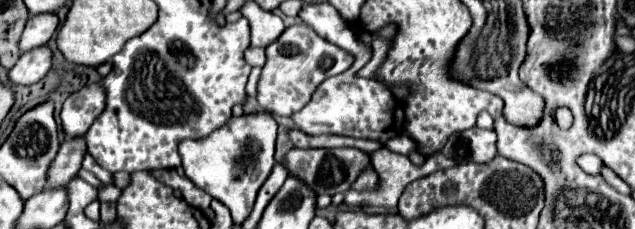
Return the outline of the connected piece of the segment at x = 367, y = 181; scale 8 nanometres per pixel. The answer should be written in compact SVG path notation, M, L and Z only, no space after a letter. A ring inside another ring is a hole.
M368 168L368 172L362 172L360 180L356 180L356 184L352 186L354 190L364 190L364 188L374 188L378 184L378 176L374 172L374 168Z

